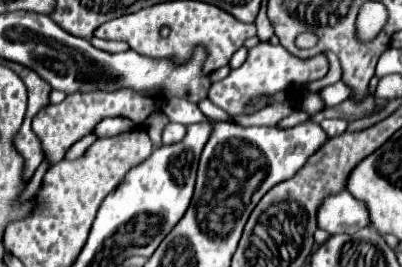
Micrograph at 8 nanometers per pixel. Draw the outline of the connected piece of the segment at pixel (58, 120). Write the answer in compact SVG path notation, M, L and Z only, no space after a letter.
M118 89L118 91L88 91L88 93L72 93L68 95L62 103L52 105L48 109L44 109L44 113L38 113L32 121L32 131L36 133L36 137L40 139L42 151L44 151L44 159L48 161L48 165L56 165L58 161L64 159L66 151L80 141L84 135L92 133L94 127L106 119L106 117L128 117L132 119L136 125L140 125L150 113L152 109L158 105L160 101L156 99L148 99L142 97L140 93L136 93L134 89Z

